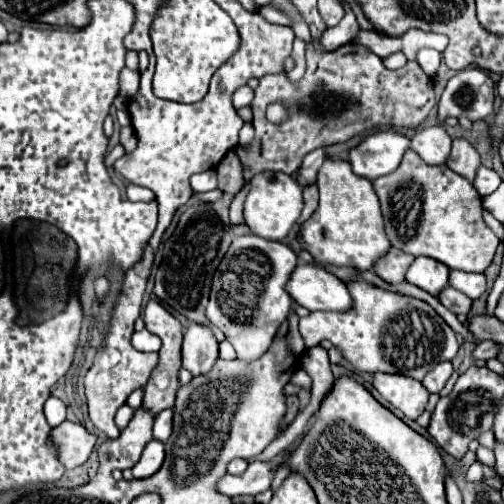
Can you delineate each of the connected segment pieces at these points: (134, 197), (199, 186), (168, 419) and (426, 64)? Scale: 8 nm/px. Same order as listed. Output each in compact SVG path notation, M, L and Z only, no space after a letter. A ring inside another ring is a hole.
M129 185L129 187L127 187L127 199L129 199L129 201L153 201L155 197L153 197L151 191L145 189L145 187Z
M205 171L205 173L197 173L191 177L191 187L195 191L211 191L217 189L217 173L215 171Z
M173 407L171 409L163 409L157 417L155 417L155 427L153 427L153 437L159 441L167 441L167 437L171 435L173 429Z
M421 49L419 55L417 55L417 63L421 65L421 69L433 77L439 69L439 63L441 63L441 53L435 51L435 49Z

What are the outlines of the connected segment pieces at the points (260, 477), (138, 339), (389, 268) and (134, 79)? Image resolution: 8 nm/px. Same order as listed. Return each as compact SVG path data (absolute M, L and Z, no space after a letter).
M251 461L247 471L239 477L225 475L217 489L229 497L235 495L257 495L261 491L267 491L275 479L279 467L273 467L269 461Z
M147 329L135 331L133 333L133 347L137 351L159 351L161 349L161 339L157 335L149 333Z
M391 247L389 253L383 255L383 257L375 263L373 271L375 271L383 281L395 285L395 283L403 283L403 281L405 281L405 273L407 273L407 269L409 269L409 265L411 265L413 261L415 261L413 255L401 253L401 249Z
M125 67L121 71L121 95L129 99L137 89L139 89L139 71L129 71Z

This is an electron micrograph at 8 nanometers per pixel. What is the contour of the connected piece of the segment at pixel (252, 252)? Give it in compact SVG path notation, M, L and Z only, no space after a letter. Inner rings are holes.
M241 235L233 239L213 277L205 315L225 333L227 341L235 347L239 361L253 363L261 357L269 349L277 327L287 319L293 299L285 285L295 267L297 255L283 243L265 241L257 235Z

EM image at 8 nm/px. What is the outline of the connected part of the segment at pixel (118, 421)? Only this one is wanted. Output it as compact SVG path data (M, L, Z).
M123 405L123 407L117 411L117 415L115 415L115 425L117 425L119 429L125 429L127 423L129 423L129 419L131 419L131 415L133 415L133 409L131 409L129 405Z

